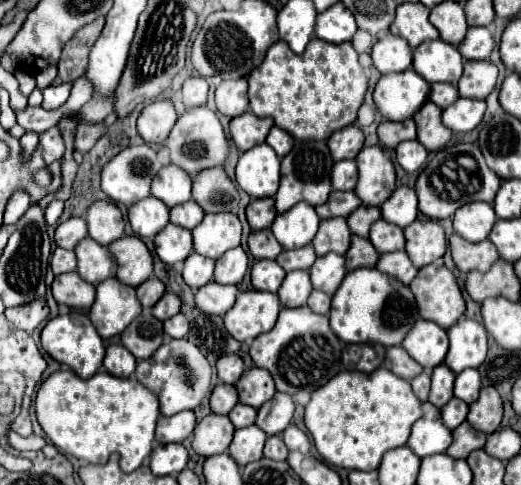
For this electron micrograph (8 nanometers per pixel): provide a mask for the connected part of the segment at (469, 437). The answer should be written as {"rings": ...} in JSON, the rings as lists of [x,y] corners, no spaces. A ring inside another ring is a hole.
{"rings":[[[468,422],[460,424],[452,432],[452,436],[454,436],[454,442],[446,450],[446,454],[450,454],[452,458],[468,458],[468,454],[472,450],[484,448],[484,444],[486,444],[486,434],[480,430],[474,430]]]}

